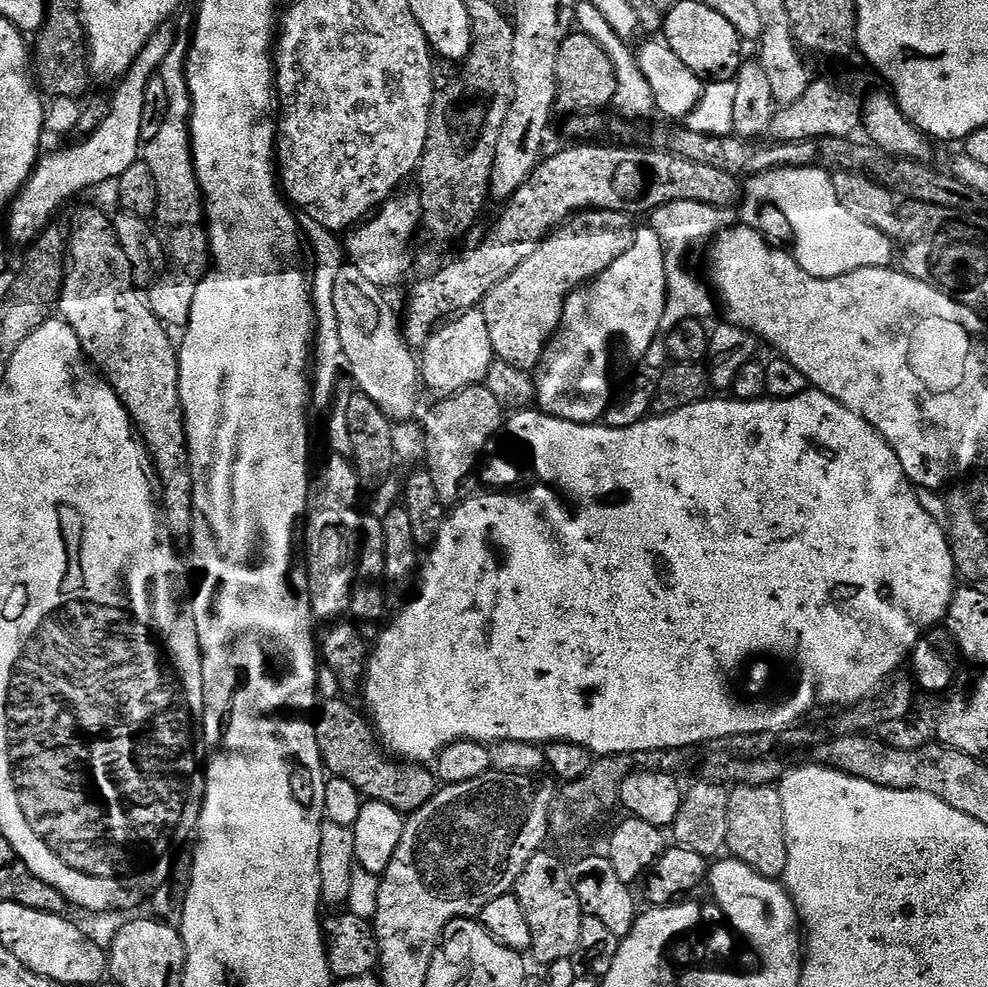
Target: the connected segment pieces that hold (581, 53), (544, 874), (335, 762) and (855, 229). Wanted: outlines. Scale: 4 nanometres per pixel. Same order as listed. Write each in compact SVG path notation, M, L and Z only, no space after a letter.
M574 30L560 47L556 67L557 105L566 114L590 112L611 105L618 88L617 71L601 43L586 32Z
M541 850L530 858L522 877L522 889L519 893L526 918L532 931L532 948L536 960L543 966L558 962L558 958L575 957L580 950L582 922L586 915L576 887L572 881L569 865L564 865L554 853Z
M348 698L324 700L315 721L318 746L325 769L335 779L353 784L365 797L388 803L403 814L417 812L436 795L437 773L431 767L405 762L389 755L369 717L363 711L360 713L350 701L344 699Z
M818 167L770 169L750 180L760 202L767 202L789 216L796 240L794 255L802 270L814 274L814 278L838 278L859 268L889 267L893 263L892 244L888 241L891 239L853 212L837 192L832 176Z

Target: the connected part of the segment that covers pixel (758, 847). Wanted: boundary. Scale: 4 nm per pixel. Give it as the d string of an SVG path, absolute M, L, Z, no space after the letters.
M736 784L728 794L728 817L727 851L763 876L783 877L788 870L788 838L787 818L784 816L779 787Z

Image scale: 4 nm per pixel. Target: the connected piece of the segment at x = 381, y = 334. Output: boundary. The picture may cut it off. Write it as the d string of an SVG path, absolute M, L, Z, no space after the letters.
M354 266L341 267L336 274L334 286L334 310L338 310L338 334L342 338L342 350L348 368L354 372L355 387L363 391L368 397L389 416L389 419L410 419L416 412L420 388L422 392L422 377L419 359L413 354L413 345L404 338L401 317L392 309L392 304L384 300L385 289L379 284L370 282L362 270Z

